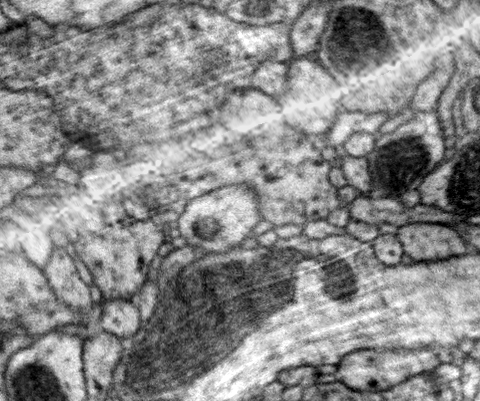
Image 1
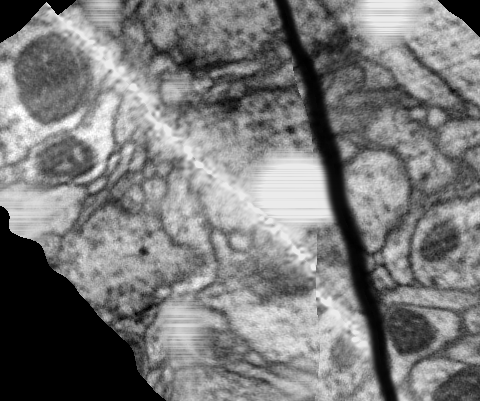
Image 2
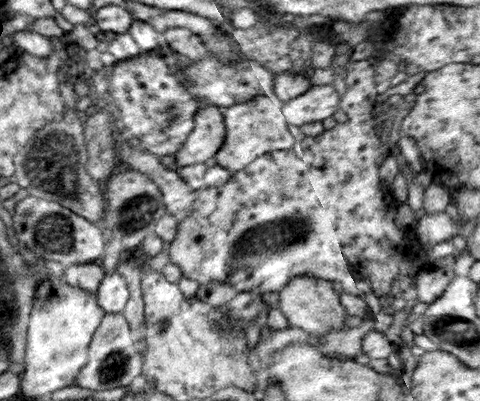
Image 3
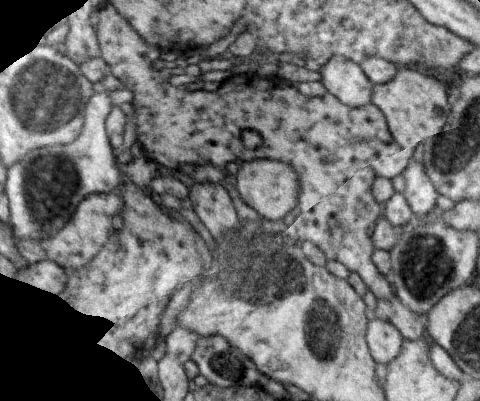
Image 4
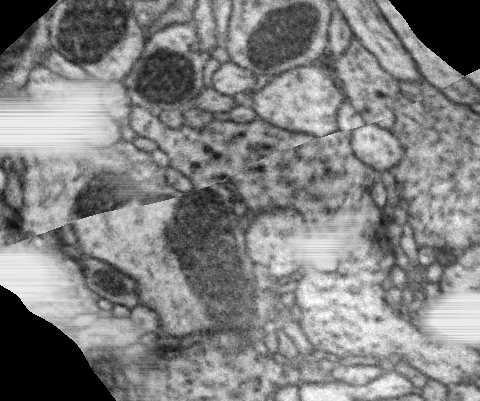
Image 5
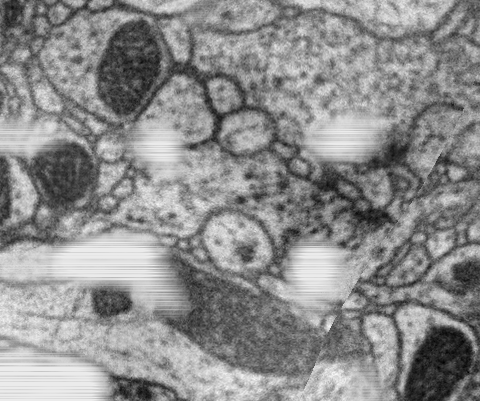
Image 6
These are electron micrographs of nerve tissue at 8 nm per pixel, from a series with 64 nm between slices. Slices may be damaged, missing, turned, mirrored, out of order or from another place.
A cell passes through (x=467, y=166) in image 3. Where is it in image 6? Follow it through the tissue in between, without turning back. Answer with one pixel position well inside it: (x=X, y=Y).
(x=474, y=125)

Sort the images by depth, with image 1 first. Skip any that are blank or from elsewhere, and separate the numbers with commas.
1, 6, 5, 4, 2, 3

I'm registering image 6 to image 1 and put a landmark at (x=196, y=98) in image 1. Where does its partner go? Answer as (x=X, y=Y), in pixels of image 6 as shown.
(x=296, y=117)

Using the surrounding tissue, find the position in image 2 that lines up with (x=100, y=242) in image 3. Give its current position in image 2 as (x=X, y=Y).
(x=418, y=368)

